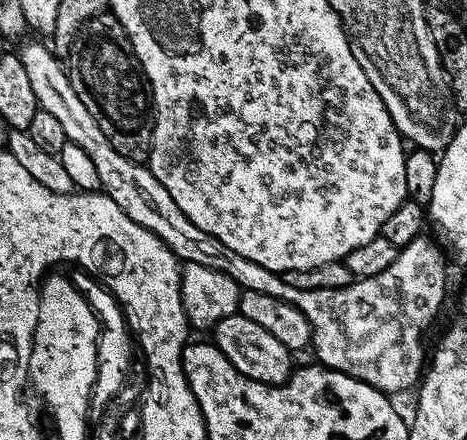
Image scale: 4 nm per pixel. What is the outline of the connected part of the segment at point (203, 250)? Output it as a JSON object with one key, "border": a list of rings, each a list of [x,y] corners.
{"border":[[[28,43],[18,51],[22,65],[26,65],[26,74],[30,76],[30,86],[34,89],[39,110],[50,113],[50,117],[55,117],[61,123],[62,130],[66,132],[68,142],[78,145],[78,149],[84,150],[89,155],[90,161],[94,161],[94,165],[98,168],[100,191],[110,196],[114,205],[118,205],[118,209],[122,209],[122,213],[126,213],[130,221],[142,225],[142,229],[150,229],[150,233],[157,235],[174,252],[177,259],[206,265],[206,269],[218,269],[218,273],[226,273],[226,277],[230,277],[245,291],[270,293],[270,297],[278,297],[297,307],[312,326],[311,350],[316,350],[316,355],[320,358],[317,360],[331,371],[346,373],[385,393],[408,390],[411,392],[419,384],[426,367],[424,330],[435,321],[436,314],[444,303],[444,294],[448,291],[449,264],[446,262],[442,247],[440,252],[439,245],[434,240],[428,239],[429,237],[410,241],[410,245],[399,248],[397,259],[388,269],[384,269],[377,276],[357,278],[349,287],[342,289],[310,289],[303,285],[295,287],[294,284],[287,283],[284,280],[287,278],[281,272],[266,269],[242,257],[242,253],[234,253],[234,249],[226,249],[226,245],[210,237],[210,233],[202,233],[202,229],[198,229],[198,225],[194,225],[194,221],[190,221],[190,217],[186,217],[186,213],[178,209],[174,197],[166,193],[166,185],[162,185],[162,181],[154,177],[149,167],[144,163],[135,163],[130,157],[118,153],[118,149],[110,145],[110,137],[106,137],[106,133],[102,133],[102,129],[98,126],[98,121],[94,121],[90,109],[86,109],[86,105],[82,105],[81,99],[78,98],[78,93],[74,93],[74,85],[68,80],[65,64],[61,60],[59,63],[55,59],[57,56],[53,48],[48,47],[43,47],[40,43]]]}

